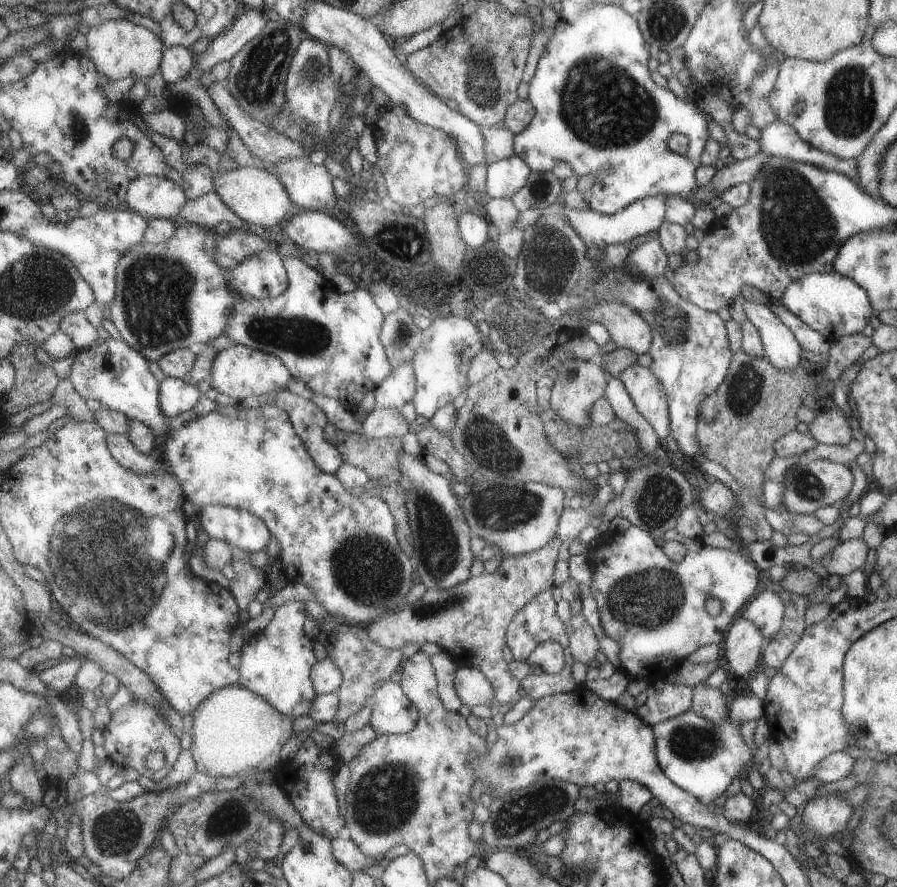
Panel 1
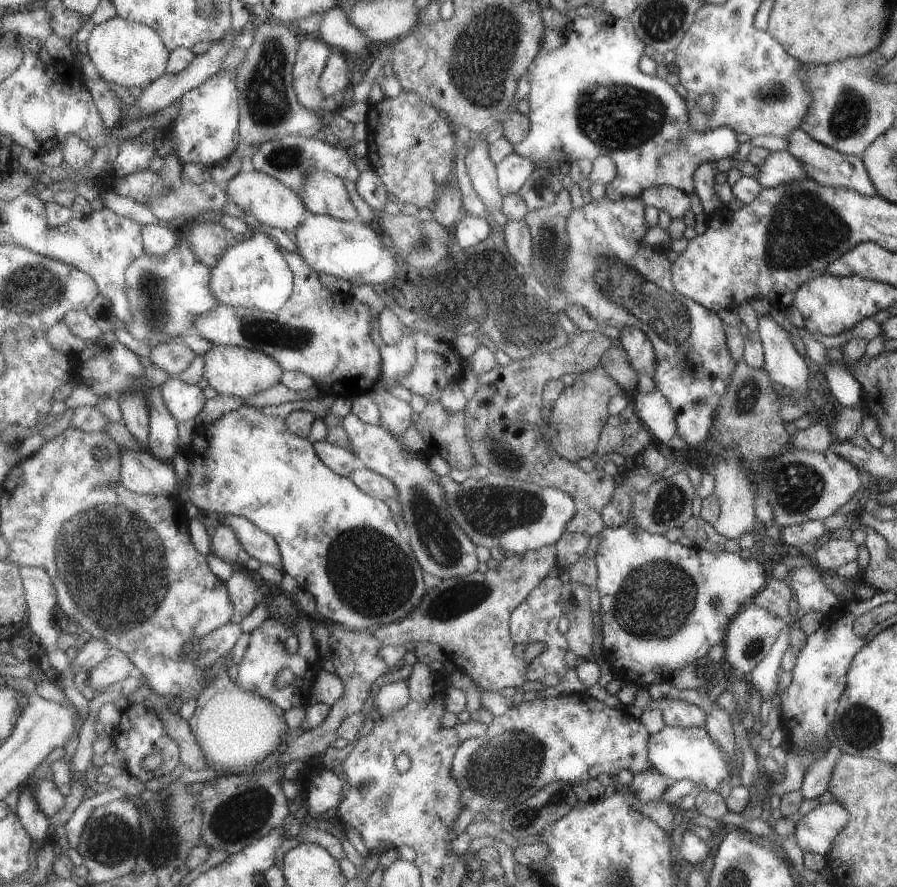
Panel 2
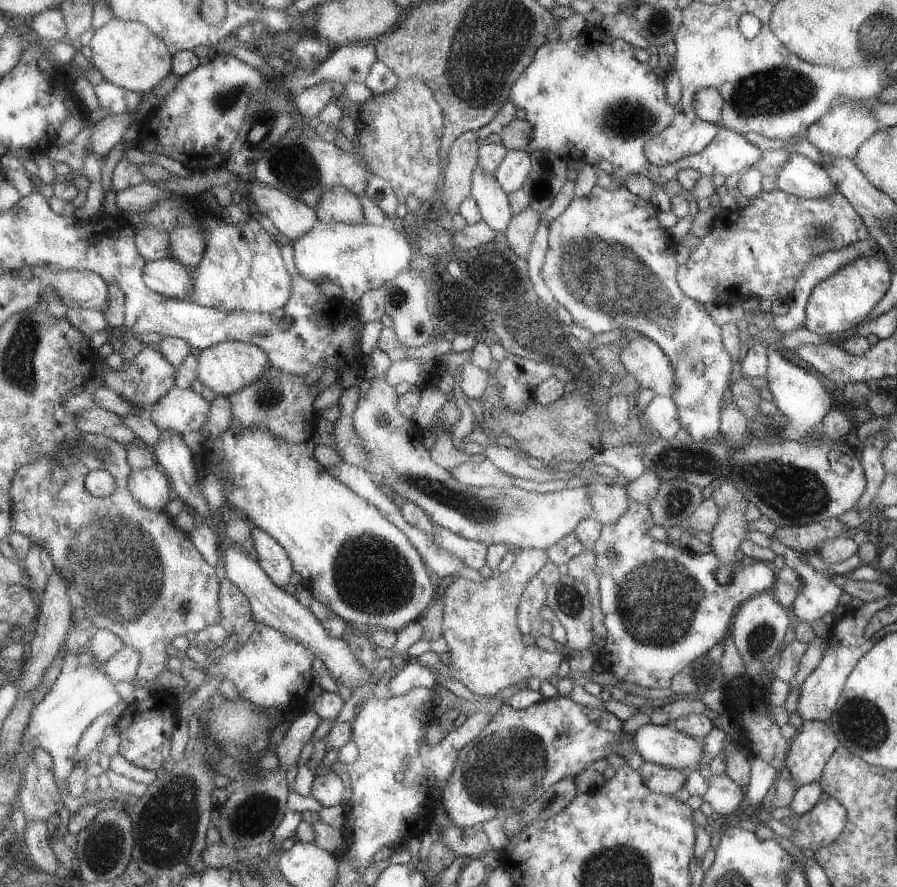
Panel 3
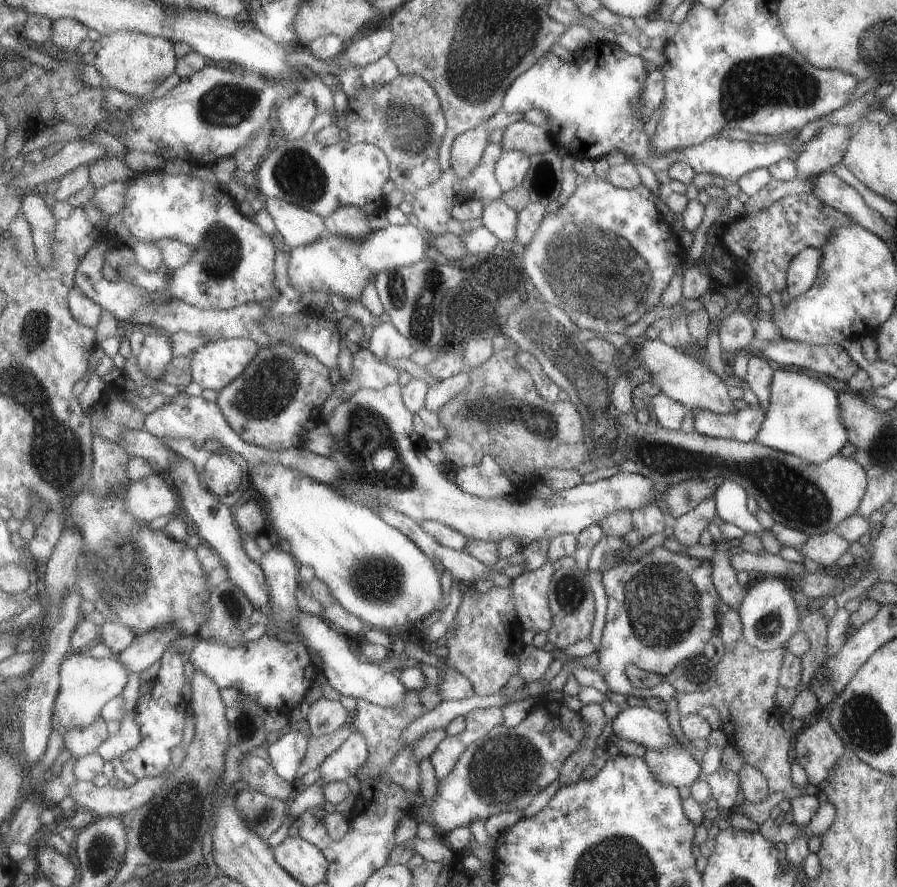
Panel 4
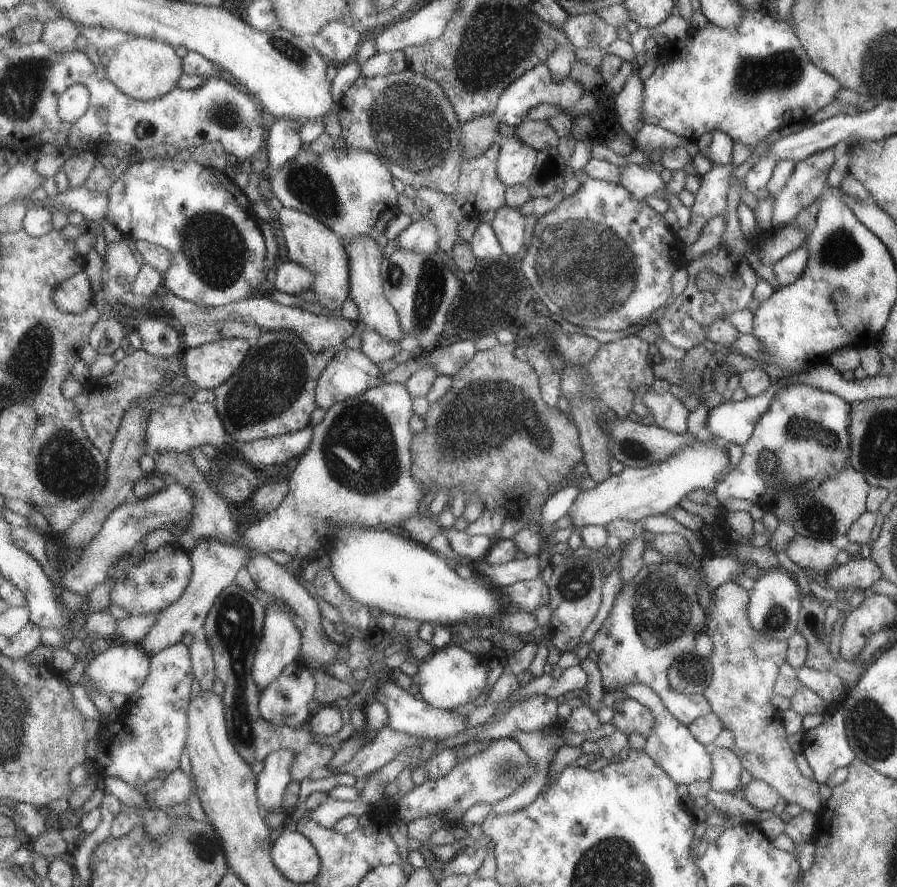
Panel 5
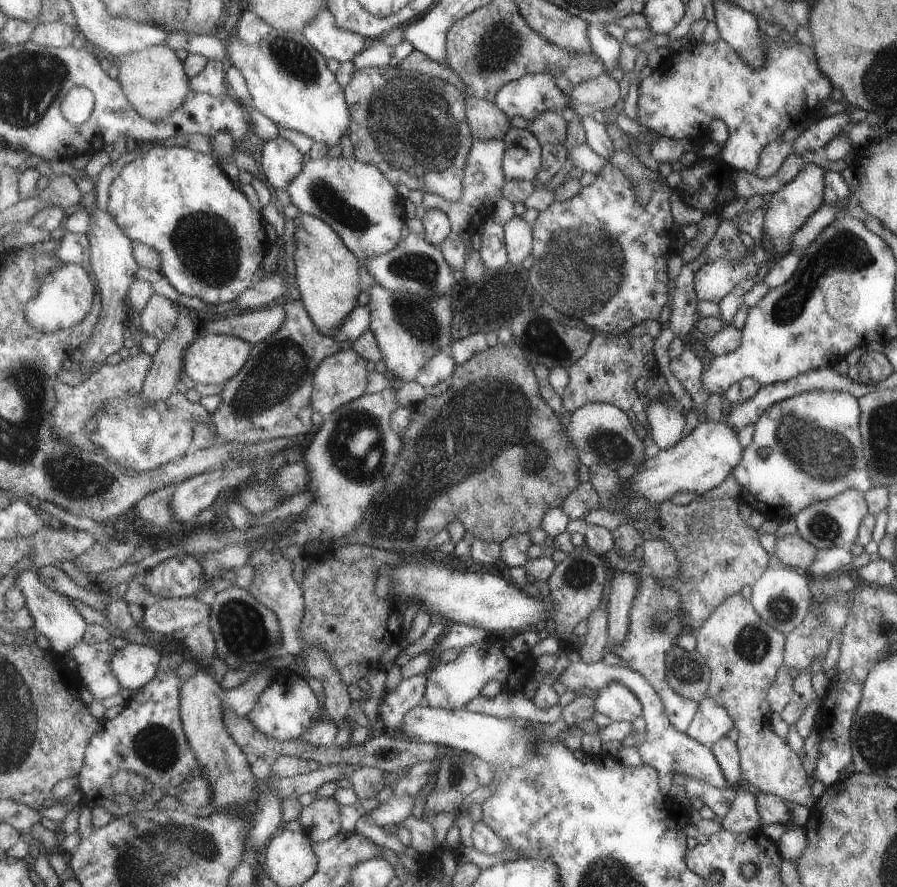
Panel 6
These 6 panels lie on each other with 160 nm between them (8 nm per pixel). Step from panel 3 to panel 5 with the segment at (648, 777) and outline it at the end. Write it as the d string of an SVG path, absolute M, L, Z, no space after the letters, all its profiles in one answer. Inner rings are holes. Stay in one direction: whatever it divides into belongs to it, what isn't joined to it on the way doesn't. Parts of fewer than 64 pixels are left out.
M633 683L620 689L631 699L637 699L647 705L656 716L656 728L646 739L644 751L663 769L677 784L691 784L697 781L709 781L712 776L712 752L701 741L691 734L689 727L679 722L667 710L665 703L650 686Z

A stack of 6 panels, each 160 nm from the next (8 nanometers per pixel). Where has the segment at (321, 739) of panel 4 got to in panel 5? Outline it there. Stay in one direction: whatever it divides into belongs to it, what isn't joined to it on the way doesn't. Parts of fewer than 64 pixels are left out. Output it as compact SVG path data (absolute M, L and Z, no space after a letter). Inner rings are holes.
M314 741L309 743L307 748L296 756L293 763L292 775L294 780L301 782L301 780L309 778L311 772L315 772L317 768L327 768L335 753L335 746L321 745Z

